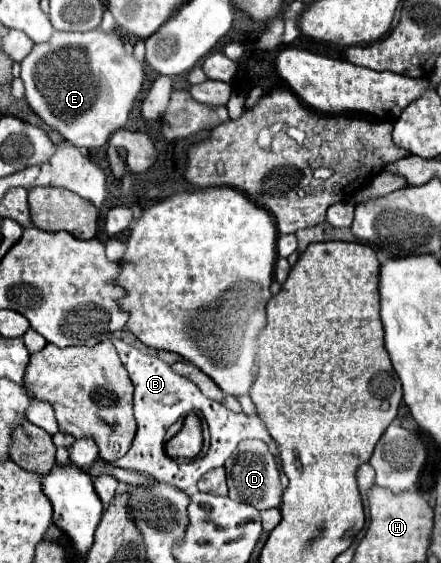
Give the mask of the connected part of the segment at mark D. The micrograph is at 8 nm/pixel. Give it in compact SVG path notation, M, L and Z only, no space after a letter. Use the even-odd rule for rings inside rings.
M241 441L241 445L233 451L229 461L225 461L225 469L227 469L229 497L233 501L251 503L259 511L281 505L283 487L279 481L279 469L277 469L275 457L269 453L269 449L263 441Z

